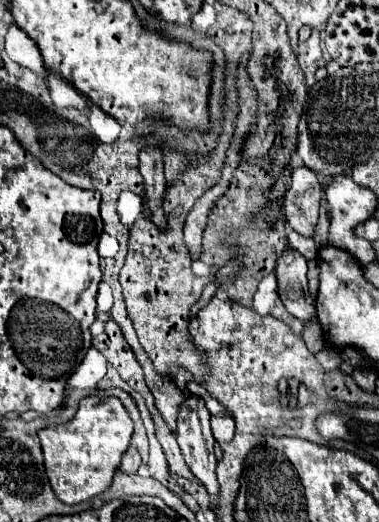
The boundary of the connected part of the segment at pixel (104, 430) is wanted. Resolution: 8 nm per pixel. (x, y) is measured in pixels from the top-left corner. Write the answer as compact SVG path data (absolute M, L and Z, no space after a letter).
M86 397L80 401L76 415L60 425L38 431L44 467L54 495L68 505L96 497L108 489L124 451L130 445L132 419L116 397Z

